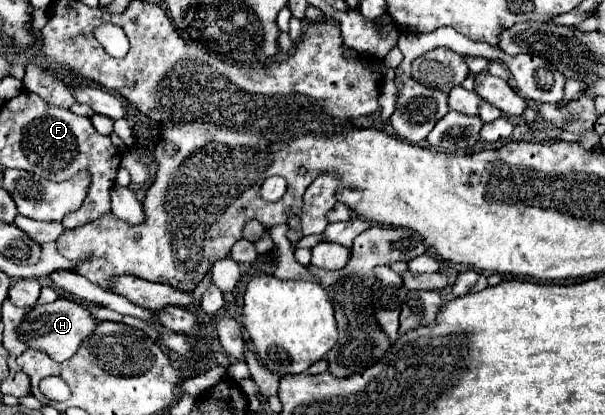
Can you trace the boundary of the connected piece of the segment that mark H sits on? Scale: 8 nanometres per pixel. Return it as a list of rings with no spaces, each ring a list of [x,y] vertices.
[[[60,297],[48,305],[34,305],[24,317],[22,325],[18,327],[18,333],[30,349],[38,349],[48,357],[52,357],[54,361],[62,363],[76,353],[78,345],[88,339],[88,333],[92,333],[94,327],[96,327],[96,321],[86,307],[78,305],[76,301]]]

